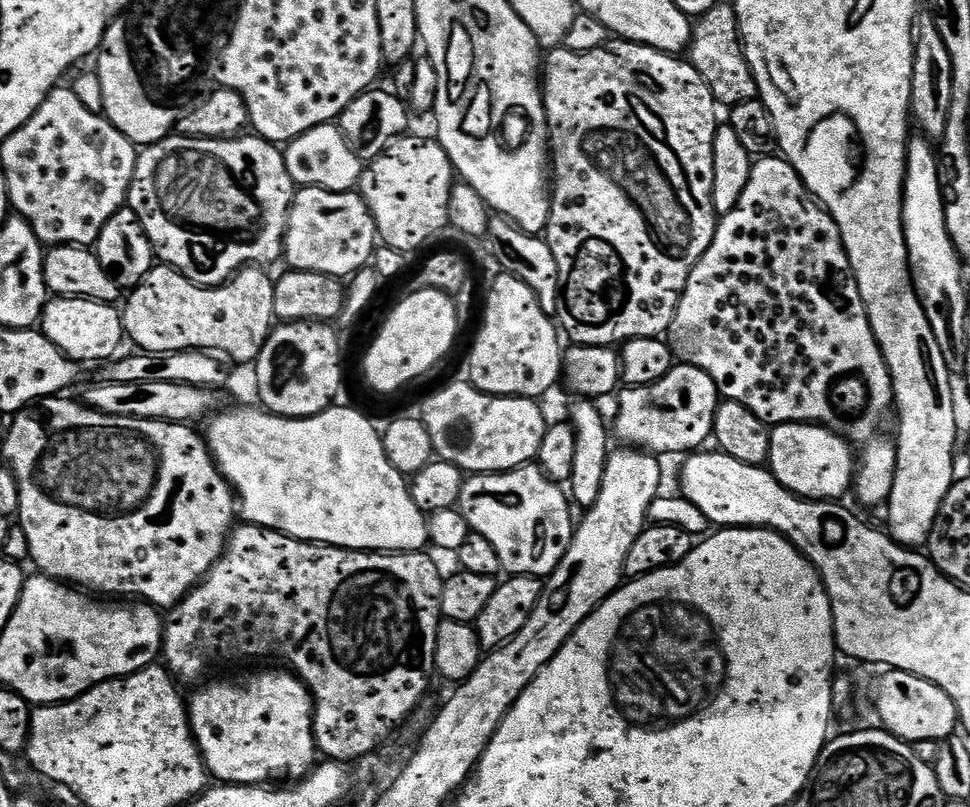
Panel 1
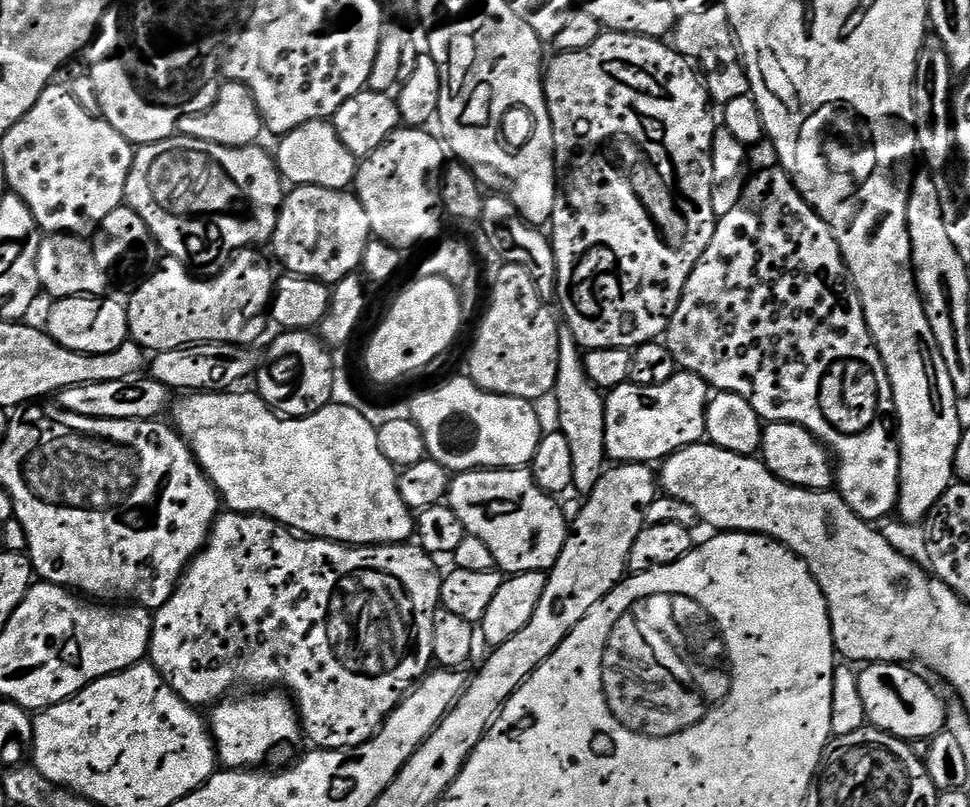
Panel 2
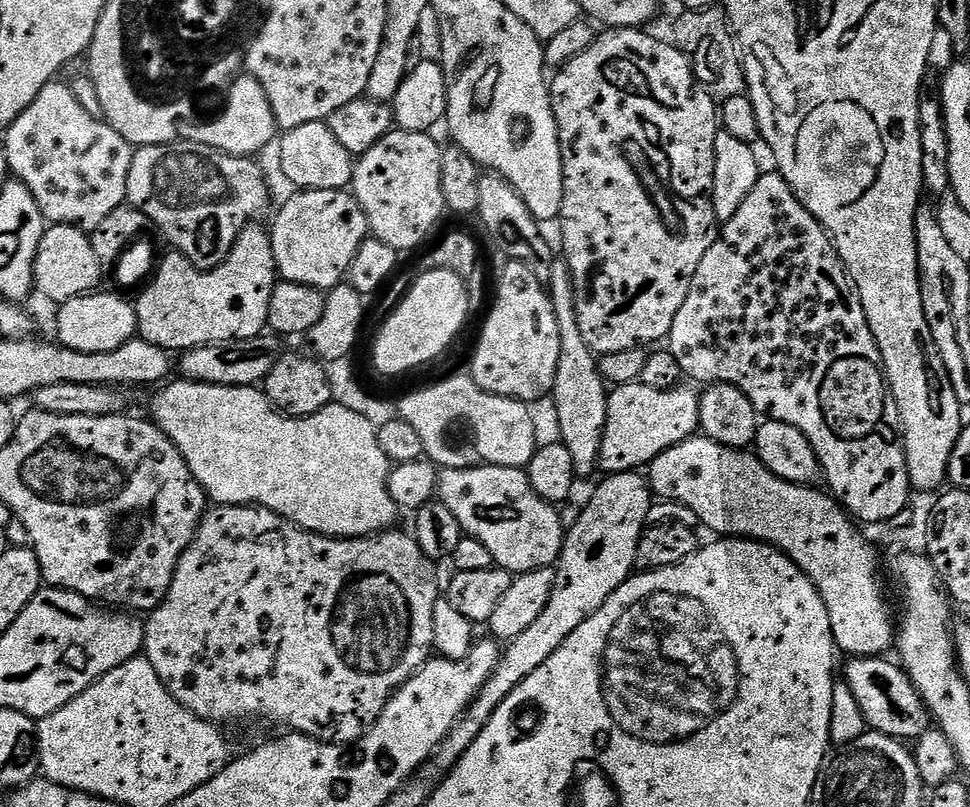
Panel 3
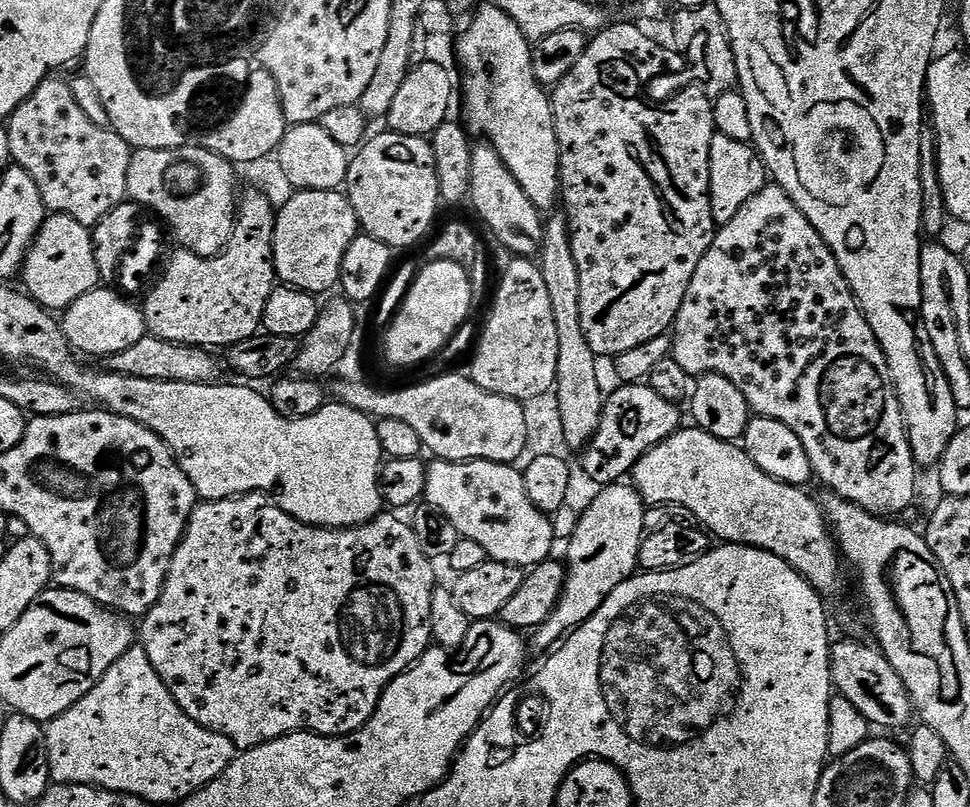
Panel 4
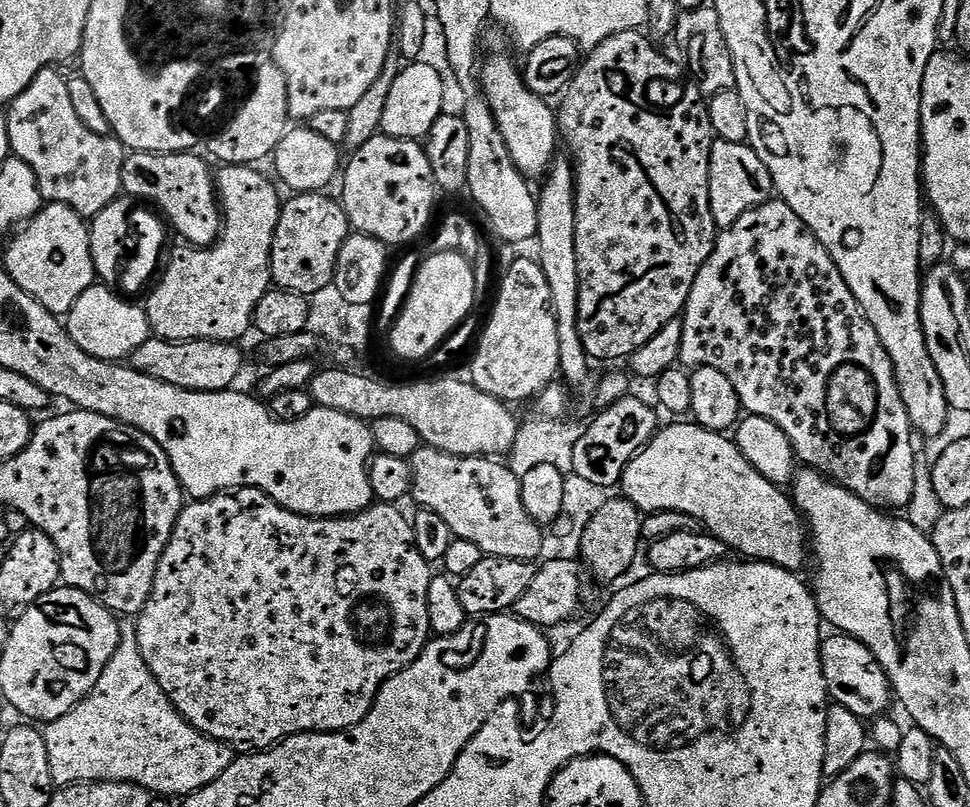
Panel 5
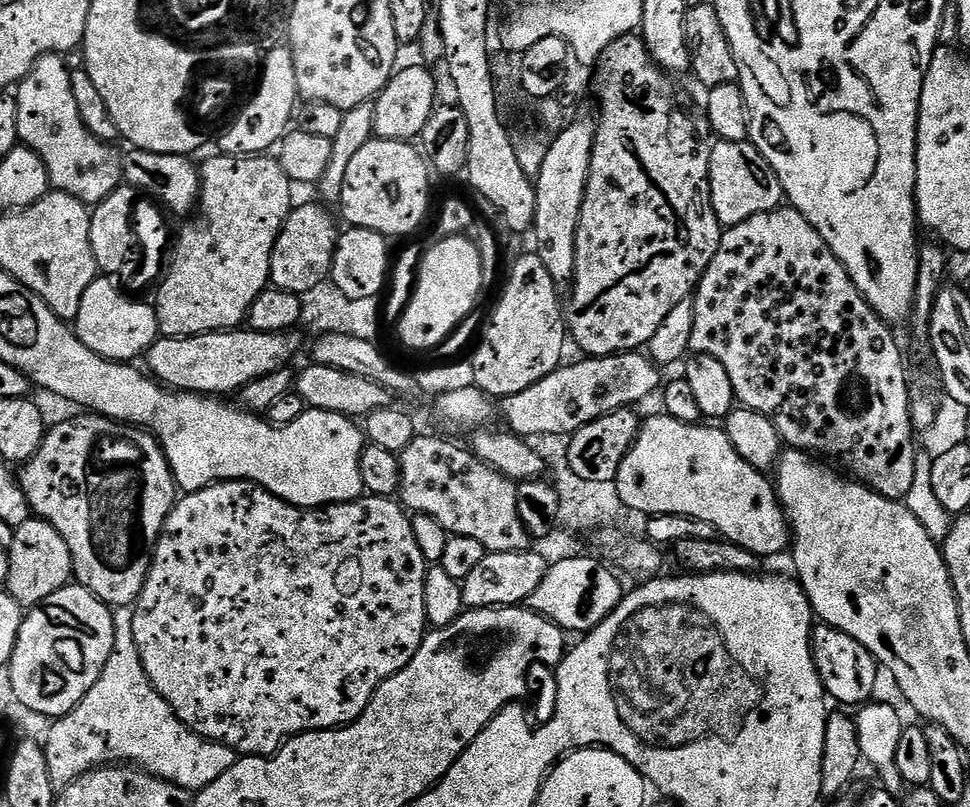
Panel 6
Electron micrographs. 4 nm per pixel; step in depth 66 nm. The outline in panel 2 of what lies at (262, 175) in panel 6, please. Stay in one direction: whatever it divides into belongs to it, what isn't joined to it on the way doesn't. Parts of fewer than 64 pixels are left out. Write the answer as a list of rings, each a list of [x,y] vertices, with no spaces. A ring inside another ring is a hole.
[[[241,250],[232,259],[228,261],[225,268],[220,271],[217,276],[211,278],[201,278],[193,274],[190,269],[182,262],[171,258],[164,258],[159,261],[158,267],[153,271],[152,275],[147,276],[145,280],[140,281],[136,285],[132,296],[129,300],[126,300],[126,307],[128,310],[128,335],[131,343],[139,344],[141,348],[147,350],[149,353],[155,354],[157,352],[165,352],[166,350],[174,350],[175,348],[181,348],[187,344],[243,344],[245,346],[255,345],[256,339],[264,332],[264,320],[266,324],[266,313],[269,311],[272,303],[272,289],[274,287],[274,275],[268,269],[268,264],[259,256],[259,251],[256,250]]]

